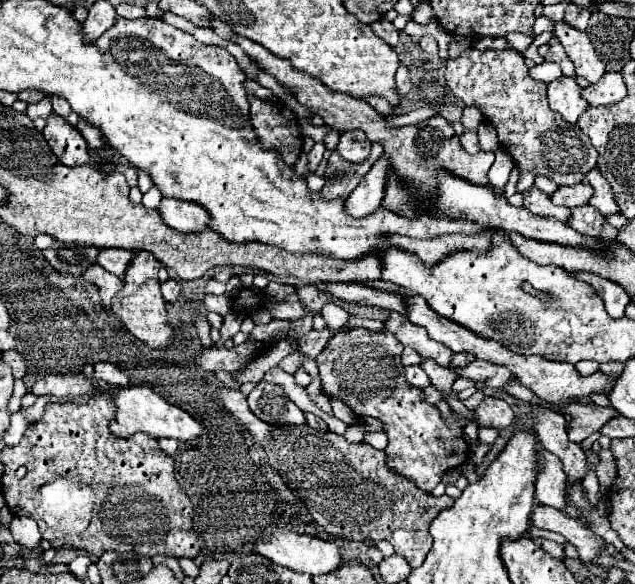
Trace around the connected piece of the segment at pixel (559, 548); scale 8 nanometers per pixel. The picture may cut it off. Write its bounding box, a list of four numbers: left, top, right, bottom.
[541,539,564,560]

